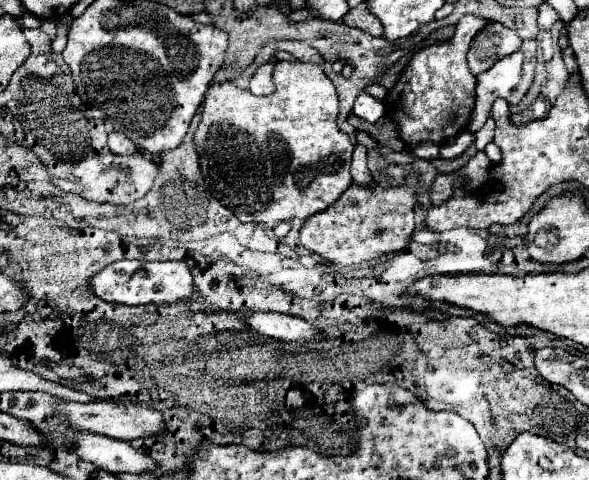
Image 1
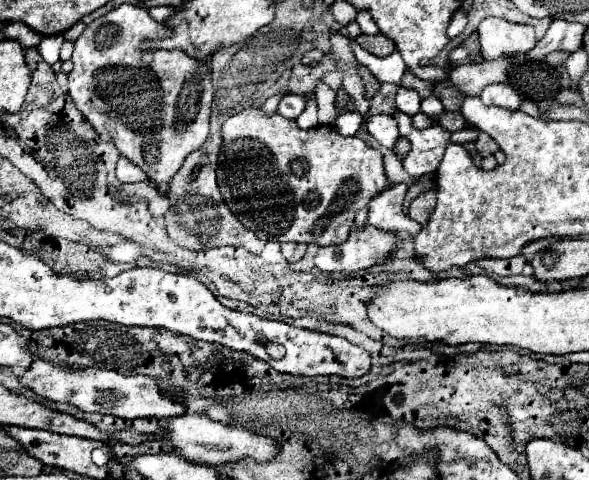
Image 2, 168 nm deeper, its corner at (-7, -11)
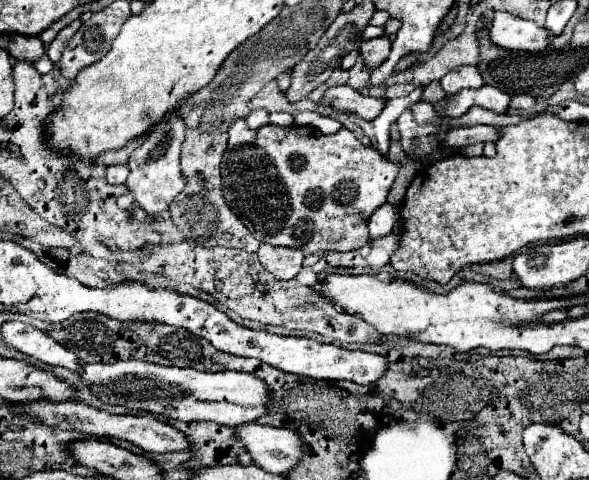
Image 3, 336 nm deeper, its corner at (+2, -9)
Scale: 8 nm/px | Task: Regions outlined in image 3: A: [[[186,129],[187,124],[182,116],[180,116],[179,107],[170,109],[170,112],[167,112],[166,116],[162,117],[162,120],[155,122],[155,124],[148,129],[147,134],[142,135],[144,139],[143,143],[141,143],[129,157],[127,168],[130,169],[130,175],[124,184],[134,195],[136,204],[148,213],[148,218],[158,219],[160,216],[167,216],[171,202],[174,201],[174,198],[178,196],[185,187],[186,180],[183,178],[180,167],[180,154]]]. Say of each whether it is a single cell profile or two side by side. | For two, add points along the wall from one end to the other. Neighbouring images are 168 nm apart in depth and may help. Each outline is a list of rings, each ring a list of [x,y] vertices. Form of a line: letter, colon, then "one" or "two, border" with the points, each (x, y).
A: one

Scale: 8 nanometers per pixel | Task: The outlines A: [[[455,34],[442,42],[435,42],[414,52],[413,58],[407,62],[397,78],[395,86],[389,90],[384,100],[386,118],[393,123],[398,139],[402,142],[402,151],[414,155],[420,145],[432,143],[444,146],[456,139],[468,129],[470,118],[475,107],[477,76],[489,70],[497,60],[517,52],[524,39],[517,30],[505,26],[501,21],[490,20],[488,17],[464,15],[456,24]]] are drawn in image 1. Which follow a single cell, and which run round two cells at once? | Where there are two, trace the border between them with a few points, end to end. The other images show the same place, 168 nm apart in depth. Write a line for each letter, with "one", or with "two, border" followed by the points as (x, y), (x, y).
A: two, border (490, 21), (473, 36), (465, 55), (468, 67), (475, 77)

